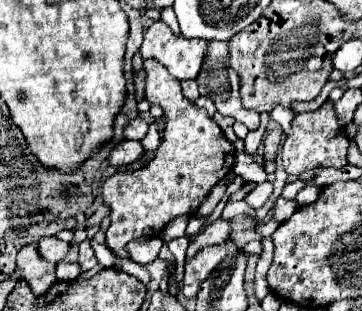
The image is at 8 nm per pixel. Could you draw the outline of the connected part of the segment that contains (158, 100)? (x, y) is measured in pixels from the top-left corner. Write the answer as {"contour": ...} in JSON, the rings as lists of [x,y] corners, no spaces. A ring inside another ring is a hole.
{"contour":[[[143,60],[145,68],[145,100],[163,110],[163,138],[155,150],[153,160],[133,172],[115,172],[101,186],[103,204],[111,208],[111,224],[107,228],[107,244],[119,256],[129,258],[125,244],[133,238],[155,236],[175,216],[193,216],[199,204],[205,200],[209,190],[231,172],[235,162],[235,148],[223,136],[223,130],[213,118],[207,116],[205,108],[195,106],[181,92],[181,82],[175,80],[163,64],[157,60]]]}

